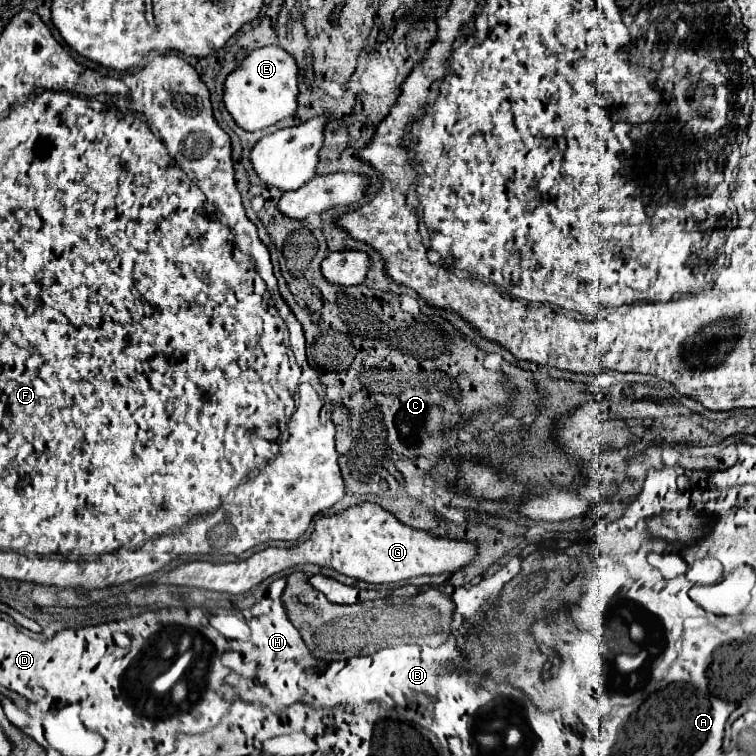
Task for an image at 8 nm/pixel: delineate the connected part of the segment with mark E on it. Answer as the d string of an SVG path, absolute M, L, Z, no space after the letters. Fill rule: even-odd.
M269 45L263 49L255 49L247 55L247 59L227 77L225 81L225 107L237 121L237 125L245 131L261 131L271 127L297 111L297 97L299 97L299 79L301 69L295 57L279 47Z

